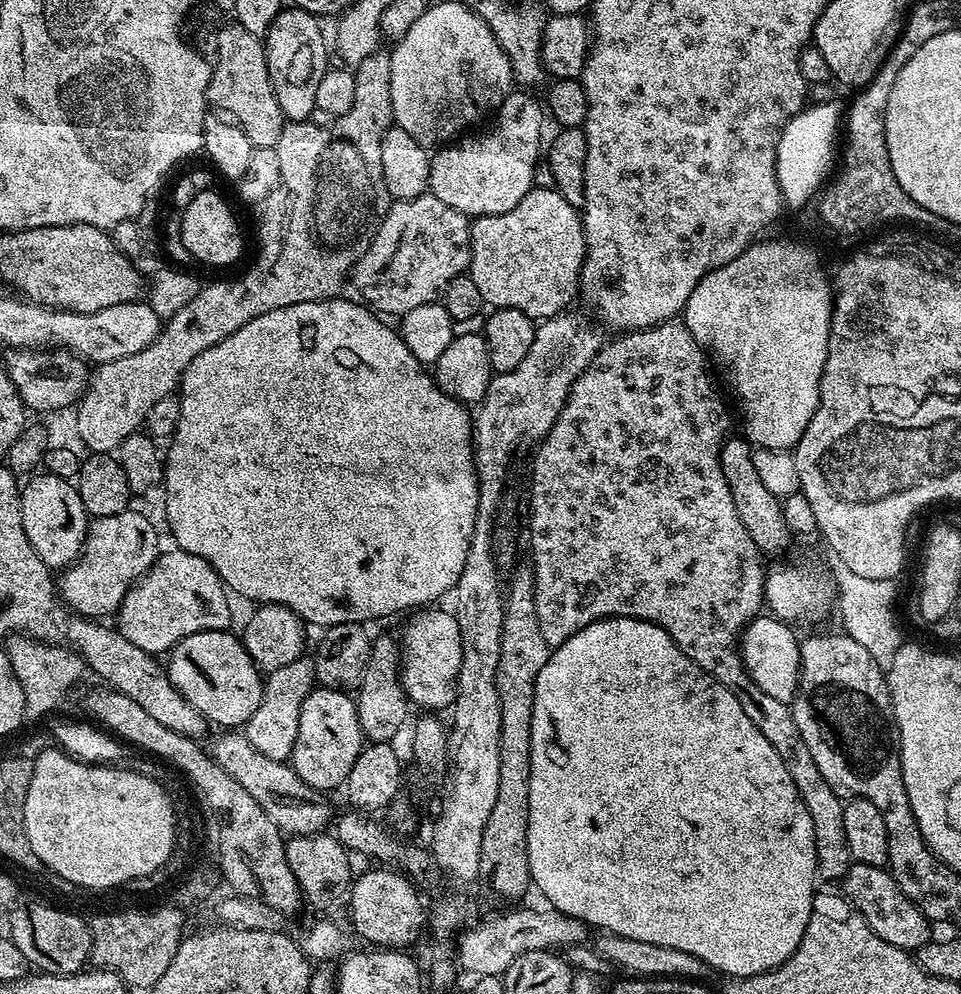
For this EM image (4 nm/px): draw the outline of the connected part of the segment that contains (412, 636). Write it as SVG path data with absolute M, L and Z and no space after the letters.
M432 606L427 610L420 610L415 613L416 616L412 621L409 622L408 625L404 628L404 646L402 642L402 651L398 656L398 671L400 673L400 684L404 687L404 692L408 695L409 701L413 705L416 704L420 708L444 708L447 709L449 706L455 705L456 702L456 693L458 691L458 685L460 683L460 667L462 666L462 658L464 655L462 654L462 642L464 639L462 638L462 634L460 633L460 627L458 626L458 622L456 621L455 615L451 611L443 612L442 609L436 608L440 606Z

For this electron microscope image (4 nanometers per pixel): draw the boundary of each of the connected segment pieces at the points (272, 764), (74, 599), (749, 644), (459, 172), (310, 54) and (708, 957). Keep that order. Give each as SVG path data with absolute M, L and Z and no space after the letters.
M224 730L219 733L221 736L213 742L210 747L210 754L230 774L230 778L242 782L242 787L266 810L270 822L280 827L281 833L289 837L294 836L315 836L323 833L324 828L333 819L332 812L328 809L325 793L318 792L314 788L306 786L302 782L291 763L282 760L271 760L269 756L258 754L254 746L250 746L247 738L236 730Z
M129 510L113 516L95 517L88 525L88 564L73 563L58 576L58 596L75 615L108 618L117 611L128 589L150 570L162 551L156 528L140 512Z
M761 614L744 627L738 637L740 657L749 681L778 702L791 705L802 688L800 640L792 633L793 625L771 614Z
M513 90L500 103L489 132L481 136L465 135L441 147L437 156L435 153L431 157L428 179L431 195L442 198L446 206L469 218L506 214L506 210L512 210L526 196L534 187L536 163L542 160L540 135L546 121L545 105L528 92L531 91Z
M288 6L274 18L274 22L264 40L264 49L268 59L268 69L270 70L270 82L274 86L274 94L278 98L278 106L282 110L285 121L307 121L308 115L316 107L314 93L318 91L318 81L322 79L322 74L327 72L330 67L330 61L328 61L330 48L329 45L328 48L324 45L324 32L320 29L320 24L321 21L312 13L295 6Z
M606 616L606 617L604 617L604 619L603 619L603 620L596 620L596 621L595 621L595 622L593 622L593 624L591 624L591 625L590 625L590 626L586 626L586 627L585 627L585 628L583 628L583 629L582 629L582 630L578 630L578 631L577 631L577 632L575 632L575 633L574 633L574 634L573 634L573 636L572 636L572 637L570 637L570 639L569 639L569 640L567 640L567 641L566 641L566 642L562 642L562 643L561 643L561 644L559 644L559 645L558 645L558 647L557 647L557 648L554 648L554 649L551 649L551 652L550 652L550 655L549 655L549 657L548 657L548 661L547 661L547 662L546 662L546 666L542 666L542 670L541 670L541 671L540 671L540 673L539 673L539 674L538 674L538 678L537 678L537 679L536 679L536 689L535 689L535 690L534 690L534 718L533 718L533 719L532 719L532 725L531 725L531 726L530 726L530 814L529 814L529 815L528 815L528 861L529 861L529 862L530 862L530 874L531 874L531 875L532 875L532 884L533 884L533 885L534 885L534 888L537 888L537 890L538 890L538 891L540 891L540 892L541 892L541 894L542 894L542 895L544 895L544 896L545 896L545 898L546 898L546 899L548 899L548 900L545 900L545 901L547 901L547 903L548 903L548 904L549 904L549 905L551 905L551 907L553 907L553 908L555 908L555 909L556 909L556 911L557 911L557 912L561 912L561 913L562 913L562 914L566 914L566 915L567 915L567 916L573 916L573 917L574 917L574 918L578 918L578 919L579 919L579 920L581 920L581 921L582 921L582 923L583 923L583 924L586 924L586 925L589 925L589 926L591 926L591 927L592 927L592 928L593 928L593 929L596 929L596 928L600 928L600 929L596 929L596 930L603 930L603 931L604 931L604 932L612 932L612 933L614 933L614 934L615 934L615 936L625 936L625 937L626 937L626 938L638 938L638 942L654 942L654 946L670 946L670 947L671 947L671 948L673 948L673 949L674 949L674 950L686 950L686 954L694 954L694 955L695 955L695 956L696 956L696 957L698 957L698 959L699 959L699 960L701 960L701 961L703 961L703 963L704 963L704 964L705 964L705 965L706 965L706 966L707 966L707 967L708 967L708 968L709 968L709 969L712 969L712 968L714 968L714 969L715 969L715 970L716 970L716 971L718 971L718 972L725 972L725 974L726 974L726 975L725 975L725 977L728 977L728 978L743 978L743 977L746 977L746 976L757 976L757 975L758 975L758 974L762 974L762 973L763 973L763 972L769 972L769 970L770 970L770 969L771 969L771 968L776 968L776 967L778 967L778 965L780 965L780 964L781 964L781 963L782 963L782 962L786 962L786 958L790 958L790 954L794 954L794 950L795 950L795 949L796 949L796 947L797 947L797 946L798 946L798 942L802 942L802 938L803 938L803 937L804 937L804 931L805 931L805 930L806 930L806 926L807 926L807 925L808 925L808 919L809 919L809 918L810 918L810 914L811 914L811 913L812 913L812 898L813 898L813 895L814 895L814 893L815 893L815 892L816 892L816 891L817 891L817 888L818 888L818 885L816 885L816 880L817 880L817 881L818 881L818 873L817 873L817 871L816 871L816 843L815 843L815 842L814 842L814 822L810 822L810 810L806 810L806 802L802 802L802 798L801 798L801 797L800 797L800 791L799 791L799 790L798 790L798 786L794 786L794 778L790 778L790 770L786 770L786 762L782 762L782 758L778 758L778 750L774 750L774 746L770 746L770 742L766 742L766 734L762 734L762 730L758 730L758 726L754 726L754 722L750 722L750 718L746 718L746 710L742 710L742 706L741 706L741 705L740 705L740 703L739 703L739 702L738 702L738 698L737 698L737 697L736 697L736 693L735 693L735 691L733 691L733 689L732 689L732 688L731 688L731 687L729 687L729 685L727 685L727 684L723 684L723 682L721 682L721 681L720 681L720 680L716 680L716 679L715 679L715 678L713 678L713 676L711 676L711 674L709 674L709 672L707 672L707 671L706 671L706 670L702 670L702 669L701 669L701 668L700 668L700 667L698 667L698 666L697 666L697 665L696 665L696 664L695 664L695 662L694 662L694 661L692 661L692 659L691 659L691 658L689 658L689 656L687 656L687 655L686 655L686 654L682 654L682 650L681 650L681 649L680 649L680 647L678 647L678 645L676 645L676 643L675 643L675 642L674 642L674 638L670 638L670 634L666 634L666 630L665 630L665 629L664 629L664 628L663 628L663 627L662 627L662 626L658 626L658 625L657 625L657 624L652 624L652 623L651 623L651 622L650 622L650 621L648 621L648 620L639 620L639 619L638 619L638 618L634 618L634 617L633 617L633 616Z

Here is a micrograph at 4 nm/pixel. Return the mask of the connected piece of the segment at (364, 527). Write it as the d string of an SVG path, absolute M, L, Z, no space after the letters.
M344 299L298 302L294 306L282 306L282 310L270 310L270 314L246 322L246 326L222 338L222 342L202 350L180 377L180 417L176 434L170 440L172 449L167 449L164 461L164 512L176 539L175 547L206 558L235 595L237 592L255 602L282 604L297 612L309 625L364 624L407 608L416 610L431 605L439 601L436 600L439 596L447 592L449 595L466 566L480 501L472 451L474 420L469 409L440 389L429 369L410 352L393 325L391 328L383 324L388 322L363 303Z

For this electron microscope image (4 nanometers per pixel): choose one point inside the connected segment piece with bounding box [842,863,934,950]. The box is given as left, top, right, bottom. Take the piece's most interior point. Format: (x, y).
(891, 913)

